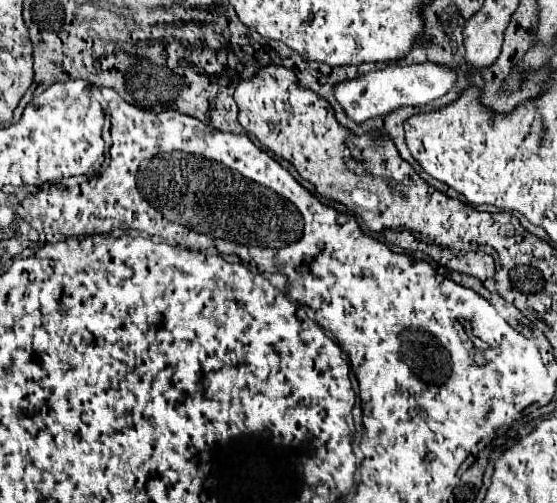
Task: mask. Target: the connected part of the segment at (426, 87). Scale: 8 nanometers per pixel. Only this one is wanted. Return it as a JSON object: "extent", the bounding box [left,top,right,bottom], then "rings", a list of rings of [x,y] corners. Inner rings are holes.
{"extent":[332,61,458,123],"rings":[[[424,61],[424,63],[414,63],[408,67],[392,65],[382,71],[366,73],[358,79],[340,81],[334,85],[332,91],[334,91],[336,101],[344,109],[346,117],[352,119],[354,123],[364,123],[368,119],[386,117],[388,113],[392,113],[400,107],[424,107],[424,105],[432,103],[434,99],[444,97],[454,87],[456,79],[458,79],[458,73],[452,67]]]}

